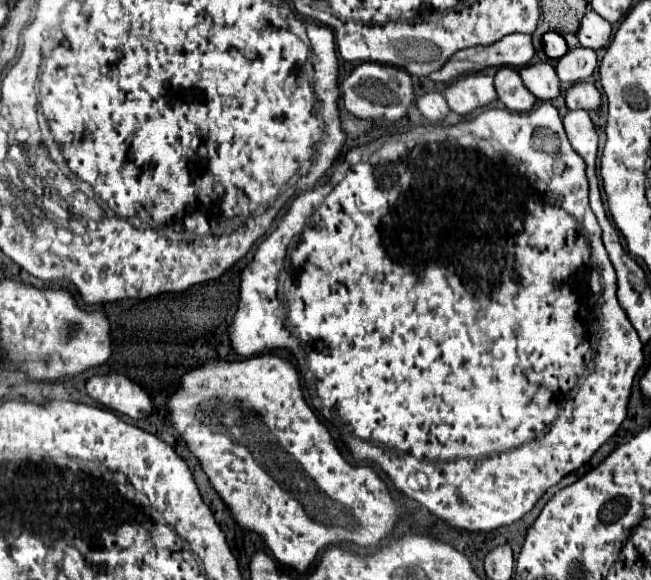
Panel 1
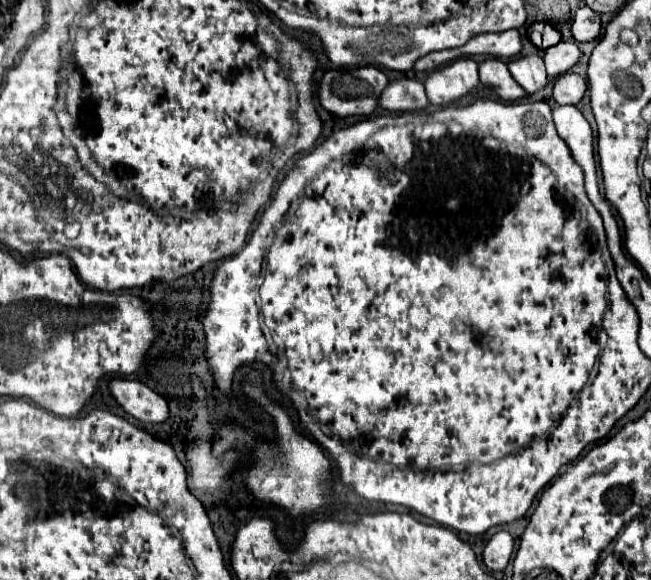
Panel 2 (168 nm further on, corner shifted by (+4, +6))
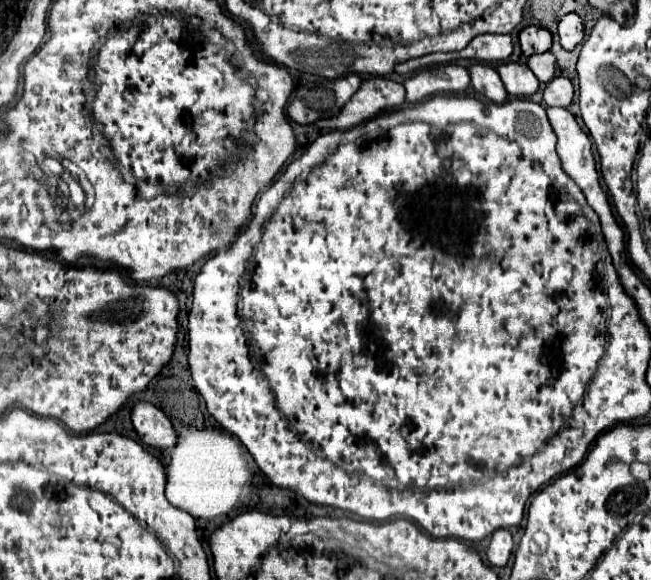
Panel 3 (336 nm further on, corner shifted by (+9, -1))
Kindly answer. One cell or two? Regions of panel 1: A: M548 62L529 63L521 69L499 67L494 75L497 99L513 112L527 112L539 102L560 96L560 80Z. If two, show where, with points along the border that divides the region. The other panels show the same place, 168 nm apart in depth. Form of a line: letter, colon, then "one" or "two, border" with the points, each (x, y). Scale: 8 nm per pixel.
A: two, border (518, 69), (517, 73), (523, 85), (539, 101)

